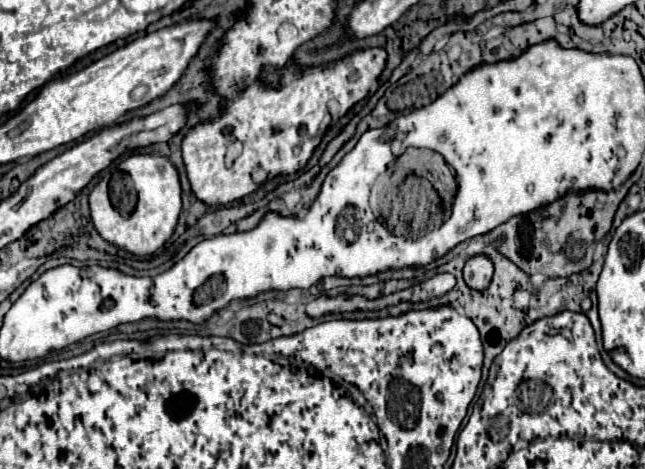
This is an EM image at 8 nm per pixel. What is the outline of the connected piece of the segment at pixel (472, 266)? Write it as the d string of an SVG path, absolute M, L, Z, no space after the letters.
M474 256L464 266L464 282L472 290L482 292L482 290L486 290L490 286L492 272L494 272L494 266L486 256Z

